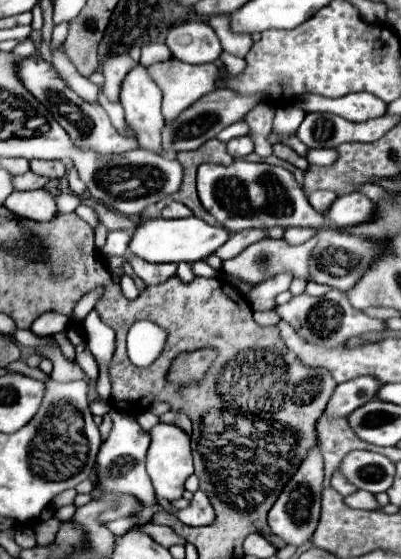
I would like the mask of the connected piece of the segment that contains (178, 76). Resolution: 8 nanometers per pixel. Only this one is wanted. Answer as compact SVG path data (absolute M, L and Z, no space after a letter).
M168 59L164 63L154 63L148 69L154 83L162 89L164 101L162 101L162 115L166 123L172 123L184 109L188 109L192 103L196 103L202 95L208 95L210 91L216 91L220 87L220 71L214 63L204 65L188 65L178 59Z

